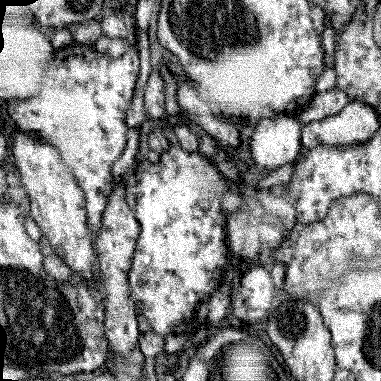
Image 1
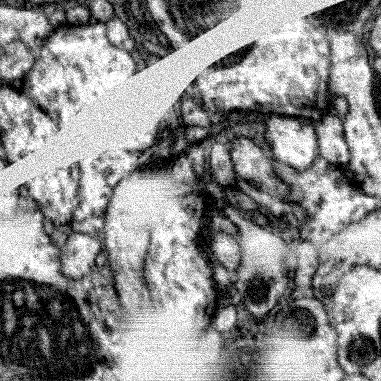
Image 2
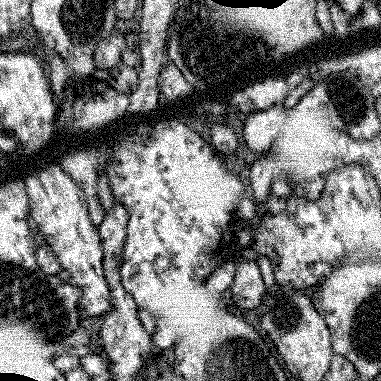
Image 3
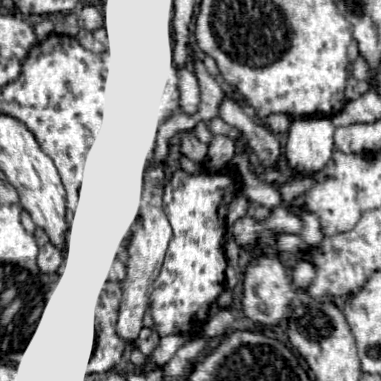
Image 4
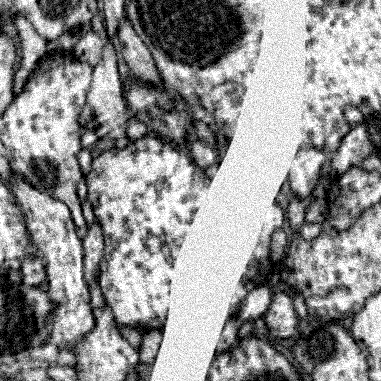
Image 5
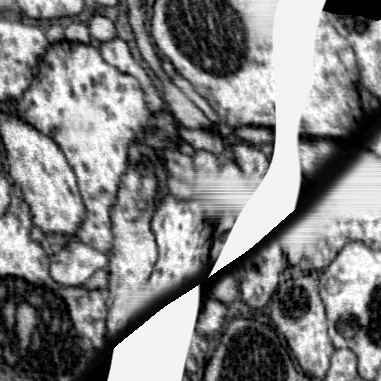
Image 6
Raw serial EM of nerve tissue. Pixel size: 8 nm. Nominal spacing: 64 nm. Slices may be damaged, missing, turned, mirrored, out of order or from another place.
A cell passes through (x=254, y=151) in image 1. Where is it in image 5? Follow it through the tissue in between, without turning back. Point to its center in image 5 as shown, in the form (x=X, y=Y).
(x=304, y=169)

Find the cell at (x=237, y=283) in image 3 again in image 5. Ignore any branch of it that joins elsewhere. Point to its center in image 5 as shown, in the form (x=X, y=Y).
(x=282, y=320)

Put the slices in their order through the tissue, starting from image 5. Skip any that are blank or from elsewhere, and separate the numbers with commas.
5, 3, 1, 4, 6, 2

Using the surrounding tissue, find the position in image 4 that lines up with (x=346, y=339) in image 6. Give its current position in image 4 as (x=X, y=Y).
(x=375, y=361)

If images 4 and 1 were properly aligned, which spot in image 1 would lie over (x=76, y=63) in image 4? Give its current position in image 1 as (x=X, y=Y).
(x=98, y=70)

